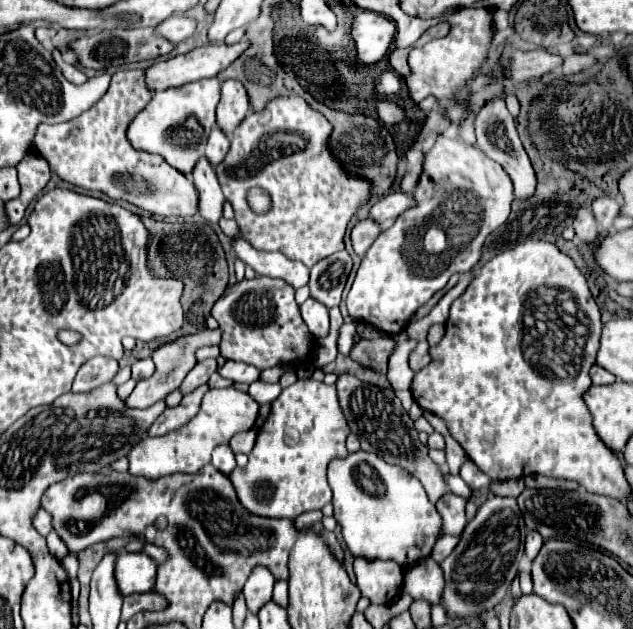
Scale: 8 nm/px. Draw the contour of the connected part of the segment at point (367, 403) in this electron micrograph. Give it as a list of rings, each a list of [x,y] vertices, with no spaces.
[[[340,375],[338,377],[338,399],[340,399],[340,407],[344,411],[344,417],[352,433],[356,433],[356,437],[362,443],[362,449],[374,451],[384,461],[400,465],[402,469],[410,471],[424,485],[428,499],[436,503],[446,491],[444,475],[438,469],[438,465],[432,463],[432,459],[428,457],[428,449],[418,441],[418,431],[412,419],[408,417],[408,413],[404,411],[400,399],[394,395],[394,391],[378,387],[378,385],[362,383],[360,379],[352,375]]]

